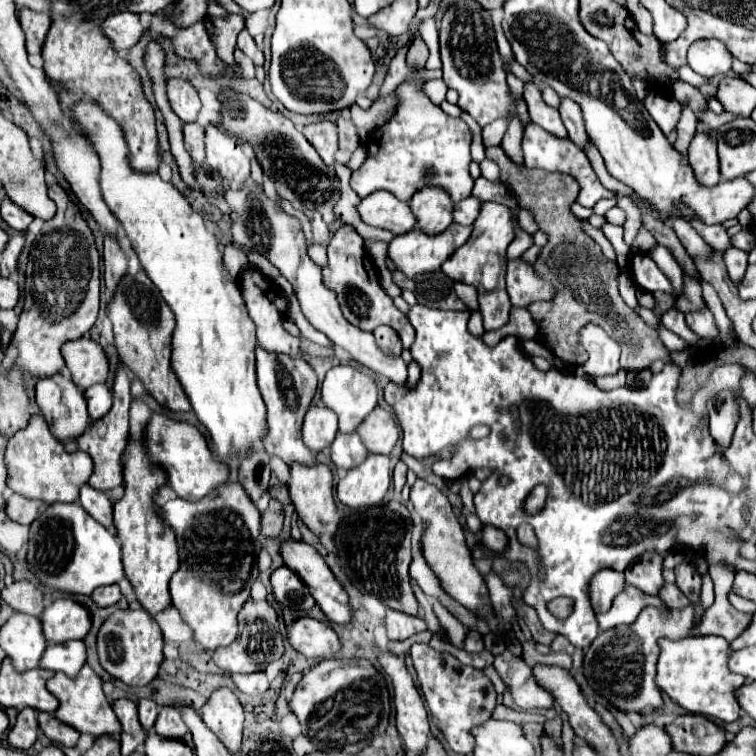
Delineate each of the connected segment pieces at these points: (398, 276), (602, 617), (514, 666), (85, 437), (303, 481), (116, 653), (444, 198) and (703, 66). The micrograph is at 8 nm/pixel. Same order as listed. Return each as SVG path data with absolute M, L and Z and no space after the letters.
M397 269L393 271L393 281L401 289L411 289L417 295L417 303L425 307L437 307L437 309L467 309L467 305L455 295L453 285L449 279L445 279L445 273L425 273L415 279L407 279Z
M625 585L623 593L619 597L615 597L611 609L607 613L597 615L599 629L609 631L609 629L615 629L619 625L631 625L647 605L655 605L661 611L665 609L665 605L659 597L645 595L643 591L633 589L633 585Z
M503 651L501 655L495 657L493 665L501 679L505 681L505 685L509 687L511 697L519 709L533 711L553 707L551 695L535 683L531 667L523 659L515 657L511 651Z
M119 363L115 371L115 383L113 383L113 407L111 411L93 421L83 435L75 439L77 449L83 449L91 455L93 459L93 475L89 477L89 485L99 489L99 491L109 491L117 485L123 483L123 453L129 443L129 405L133 401L131 395L131 379L125 371L125 367Z
M315 461L313 465L301 465L301 463L291 463L289 469L289 497L297 509L297 515L303 519L303 523L321 535L333 537L333 533L337 531L339 519L337 519L337 509L335 509L335 501L333 501L333 475L331 469L325 463Z
M115 611L97 635L97 651L103 669L111 677L121 679L129 687L145 687L157 677L163 661L163 635L157 621L147 611Z
M437 185L423 187L411 199L411 209L417 217L417 227L431 235L443 233L453 223L453 207L455 203L451 195Z
M717 39L695 41L687 55L689 67L703 77L715 77L715 75L729 73L733 59L735 57L729 51L729 47Z

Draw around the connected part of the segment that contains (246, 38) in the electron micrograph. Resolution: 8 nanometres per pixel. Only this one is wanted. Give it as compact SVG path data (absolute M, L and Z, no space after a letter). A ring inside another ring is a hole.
M243 29L243 31L239 33L239 37L237 37L237 47L239 47L247 57L251 57L255 65L263 65L263 53L261 53L261 49L255 45L255 41L253 41L253 37L247 33L247 29Z

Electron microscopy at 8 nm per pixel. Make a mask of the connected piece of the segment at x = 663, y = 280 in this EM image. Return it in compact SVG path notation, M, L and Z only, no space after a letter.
M639 253L633 257L633 263L631 263L631 273L633 273L633 279L635 283L643 289L643 291L665 291L669 295L675 295L675 289L669 281L669 277L655 265L655 261L645 255L645 253Z

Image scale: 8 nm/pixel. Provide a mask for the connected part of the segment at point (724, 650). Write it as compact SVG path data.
M685 637L685 639L659 639L661 655L657 661L657 687L667 693L677 705L689 713L703 715L709 719L735 721L741 713L735 699L735 689L745 683L743 675L729 671L731 647L723 637Z

